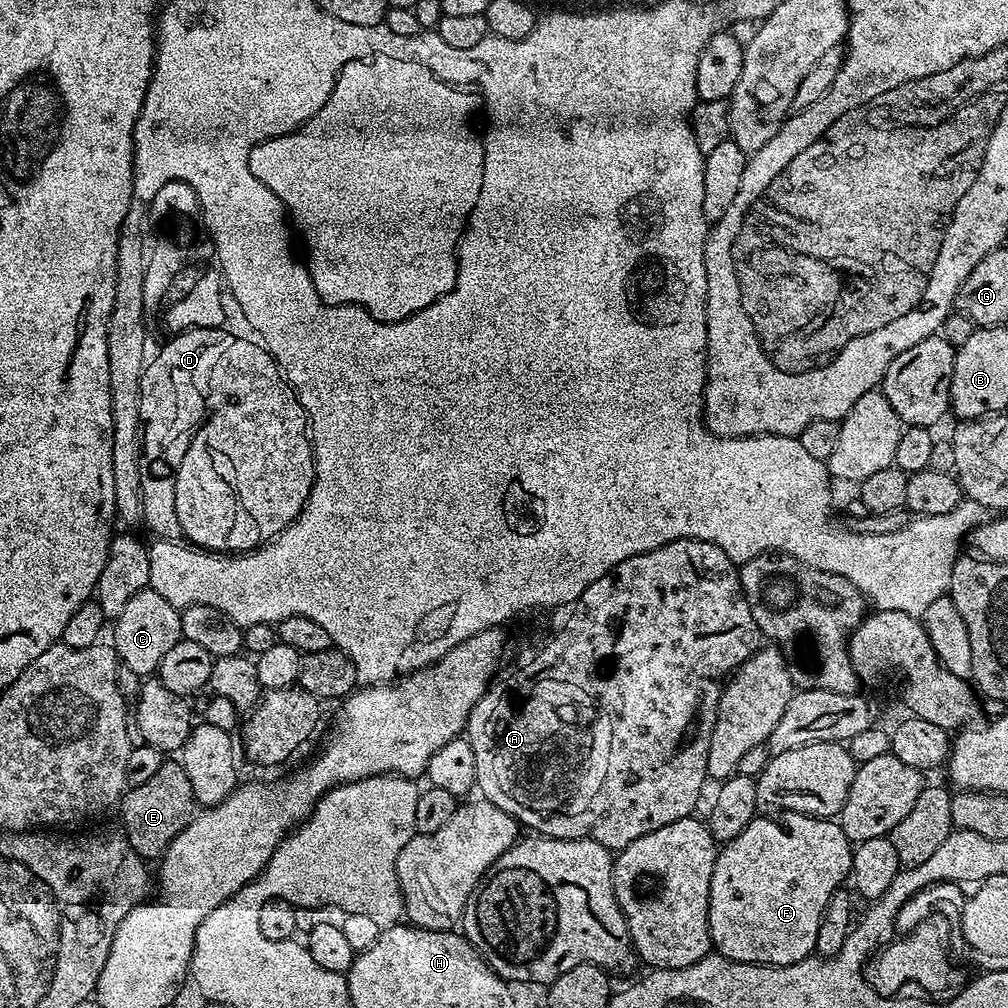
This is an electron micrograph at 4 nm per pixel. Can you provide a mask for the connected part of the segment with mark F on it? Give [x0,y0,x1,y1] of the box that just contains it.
[708,812,854,968]

